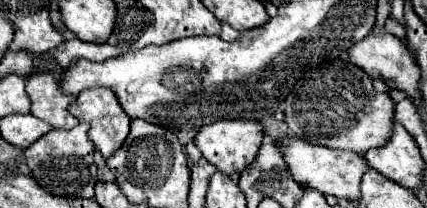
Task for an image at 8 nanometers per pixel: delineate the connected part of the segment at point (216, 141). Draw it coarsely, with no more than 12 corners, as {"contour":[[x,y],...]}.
{"contour":[[223,119],[195,137],[225,175],[251,165],[263,141],[259,121]]}

